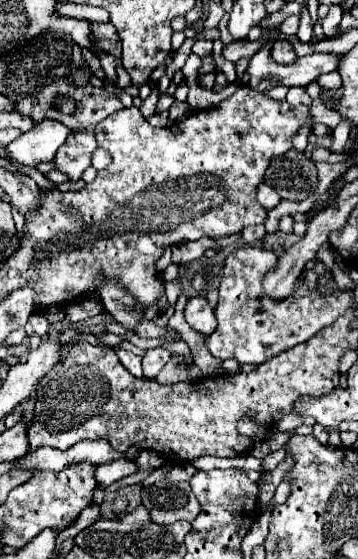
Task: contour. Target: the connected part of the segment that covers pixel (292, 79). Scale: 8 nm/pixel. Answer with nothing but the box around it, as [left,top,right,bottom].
[247,36,339,92]

